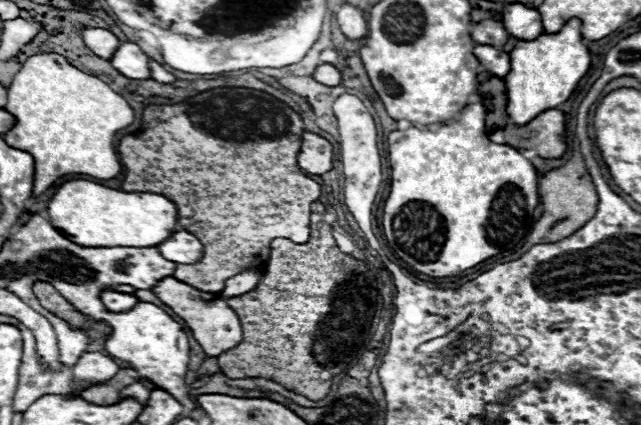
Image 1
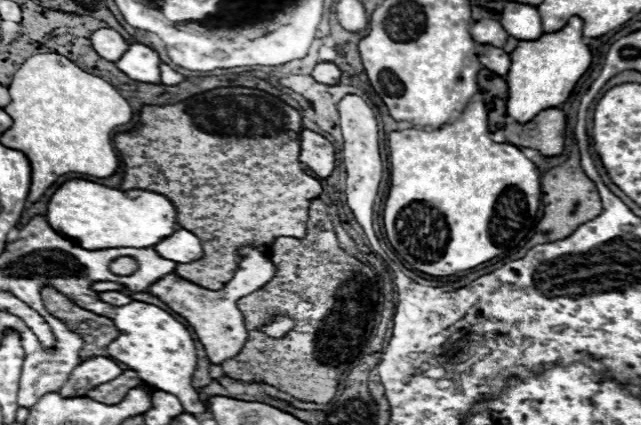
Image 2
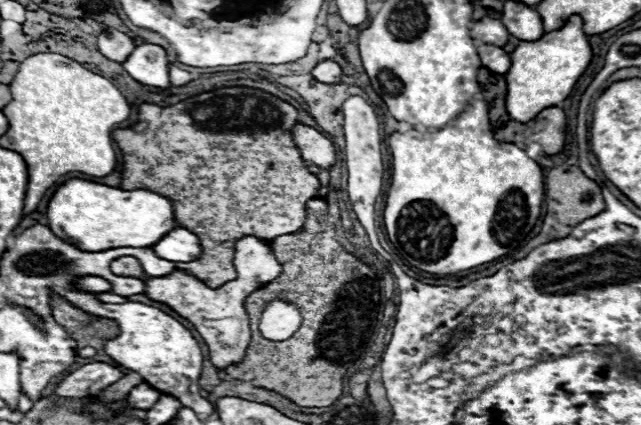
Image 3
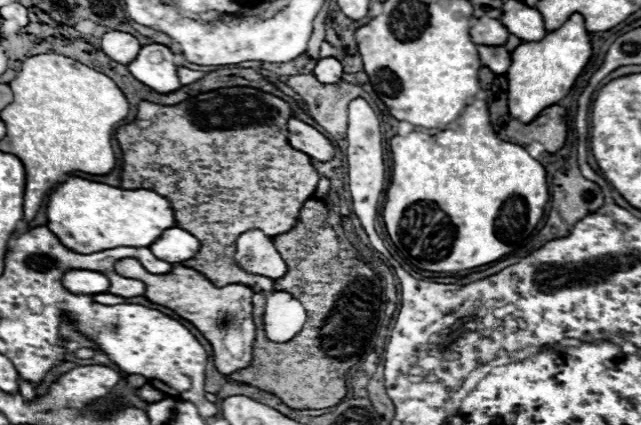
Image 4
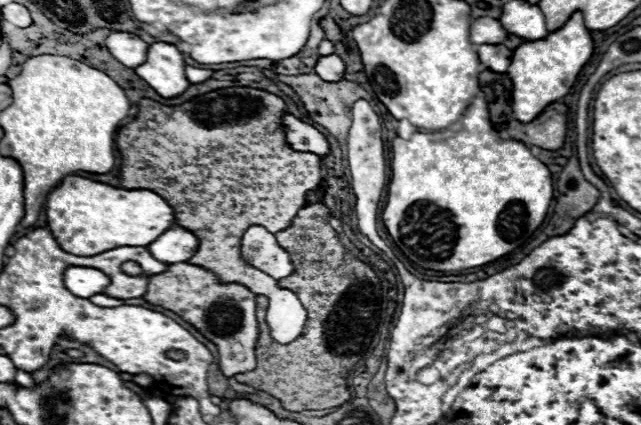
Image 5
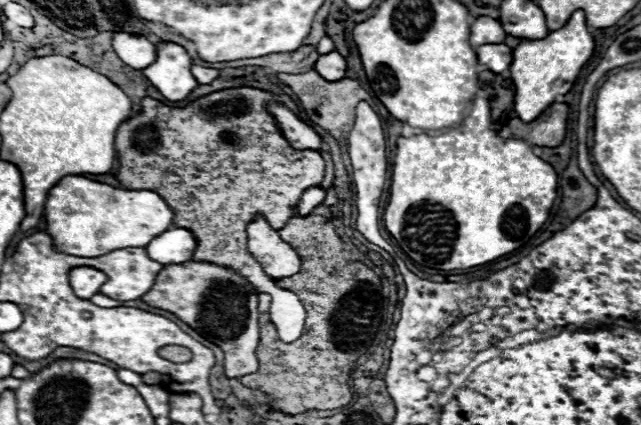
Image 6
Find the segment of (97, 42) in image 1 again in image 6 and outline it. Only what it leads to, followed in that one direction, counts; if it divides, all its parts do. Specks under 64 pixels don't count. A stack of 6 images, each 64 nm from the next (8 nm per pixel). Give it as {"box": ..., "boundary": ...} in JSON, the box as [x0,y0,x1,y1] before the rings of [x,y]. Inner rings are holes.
{"box":[112,32,156,70],"boundary":[[[120,32],[120,34],[114,34],[112,46],[118,58],[136,70],[144,70],[152,62],[156,62],[156,46],[144,36]]]}

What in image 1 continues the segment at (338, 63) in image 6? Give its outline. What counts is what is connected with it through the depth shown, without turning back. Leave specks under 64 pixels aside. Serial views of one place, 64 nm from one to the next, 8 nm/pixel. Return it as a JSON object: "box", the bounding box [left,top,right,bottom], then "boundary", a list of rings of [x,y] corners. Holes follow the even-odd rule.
{"box":[312,64,340,86],"boundary":[[[320,64],[314,72],[312,72],[312,78],[316,82],[322,82],[326,86],[336,86],[340,84],[340,70],[332,64]]]}

